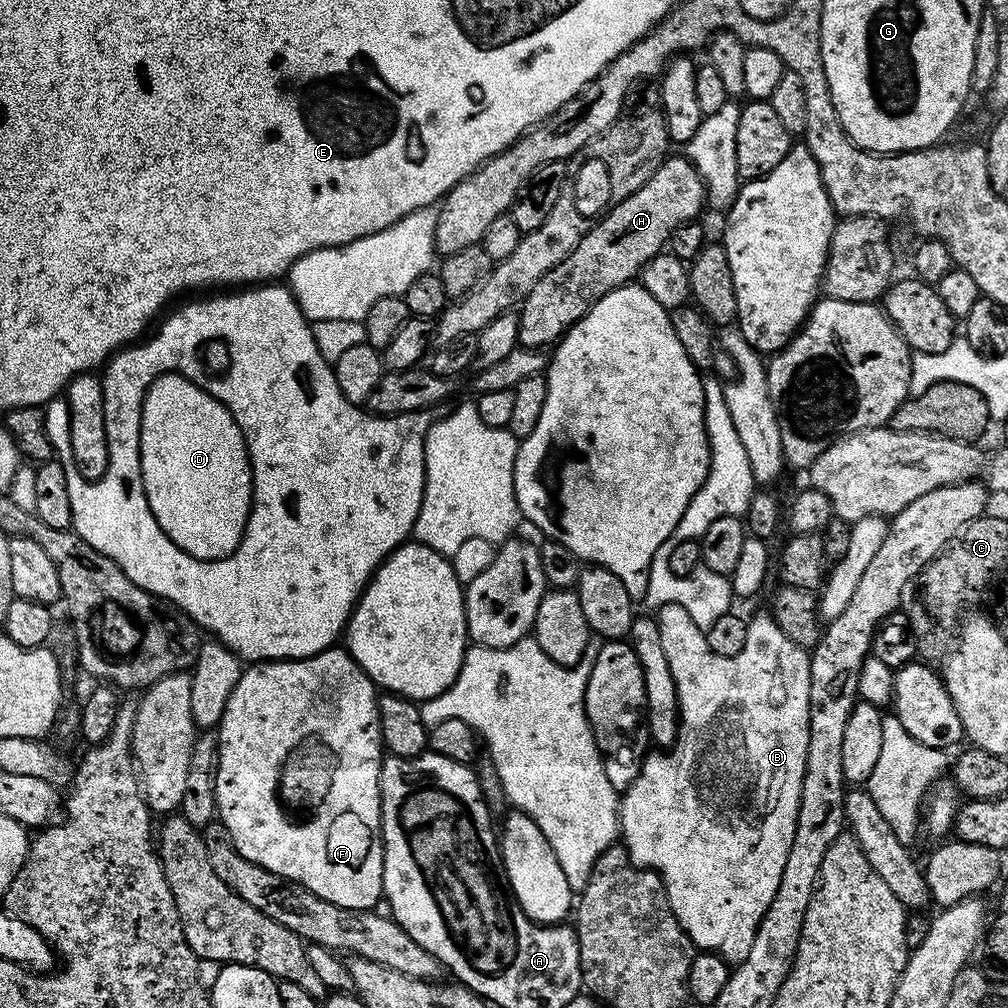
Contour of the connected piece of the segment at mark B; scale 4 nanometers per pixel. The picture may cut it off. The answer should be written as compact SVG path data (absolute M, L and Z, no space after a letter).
M683 604L659 605L654 619L662 634L662 651L666 654L666 662L670 662L670 674L674 674L674 686L678 690L678 706L680 707L680 723L676 729L676 742L667 750L649 751L644 757L638 778L626 789L618 800L620 810L620 831L624 849L628 852L630 862L638 868L649 868L657 872L666 886L666 898L670 902L670 910L674 910L674 918L682 926L682 930L692 939L697 949L715 952L717 956L735 966L750 954L750 946L754 946L754 934L770 906L774 902L774 894L782 882L782 870L786 870L786 858L790 855L790 842L794 842L794 830L798 818L798 806L802 794L802 778L806 770L806 746L810 746L810 662L809 653L799 648L782 632L771 614L751 617L748 620L746 646L733 656L719 656L710 650L704 637L705 629L699 628L686 614Z

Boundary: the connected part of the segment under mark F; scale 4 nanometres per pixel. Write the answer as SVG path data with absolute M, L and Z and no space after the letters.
M333 646L319 652L313 656L308 656L305 660L269 660L267 662L256 662L251 666L245 667L241 671L238 682L234 686L234 690L230 690L230 698L226 702L226 710L222 714L218 725L218 751L216 754L216 811L218 813L219 823L226 826L226 830L230 834L230 838L234 842L234 846L238 850L238 854L242 854L242 858L246 858L250 862L254 862L258 866L262 866L268 872L273 872L286 880L292 880L296 884L300 884L306 890L310 890L314 894L318 894L318 898L326 898L326 902L334 902L334 906L342 906L343 908L367 908L369 910L377 907L376 903L381 903L382 893L384 891L384 883L382 882L382 874L384 873L384 837L382 835L382 825L380 823L380 766L382 763L382 741L380 738L380 710L378 707L378 689L372 683L362 670L362 666L358 666L358 662L343 647Z

